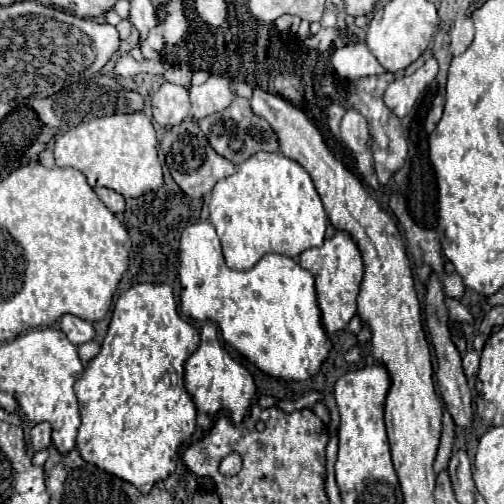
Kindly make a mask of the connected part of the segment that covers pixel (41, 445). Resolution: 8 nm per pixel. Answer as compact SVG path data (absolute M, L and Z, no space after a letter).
M41 422L31 430L31 446L33 450L45 450L51 444L51 424Z

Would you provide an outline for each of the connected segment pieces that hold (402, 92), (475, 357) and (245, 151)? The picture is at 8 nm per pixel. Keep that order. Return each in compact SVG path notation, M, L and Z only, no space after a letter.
M429 58L415 74L411 76L397 76L385 90L385 104L389 106L389 110L399 116L405 118L413 104L417 102L417 98L423 94L423 90L427 88L427 84L437 76L437 60Z
M469 350L463 356L463 370L465 370L467 378L471 378L471 376L475 376L479 372L479 360L481 360L481 354L475 352L475 350Z
M235 98L231 102L231 106L225 108L223 112L217 112L217 114L211 114L211 116L199 120L199 126L205 132L209 144L215 148L215 152L233 164L241 164L243 160L247 160L249 156L253 156L261 150L265 150L265 152L279 150L277 138L275 138L273 130L269 128L267 120L263 120L251 112L247 98Z

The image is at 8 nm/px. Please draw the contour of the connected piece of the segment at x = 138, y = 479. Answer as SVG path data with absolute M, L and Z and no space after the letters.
M135 284L119 294L109 322L101 352L87 364L75 382L81 408L77 448L83 460L97 468L131 482L147 494L157 480L165 480L179 460L179 446L195 432L195 404L185 392L183 374L187 358L197 350L199 332L177 314L173 290L167 284Z

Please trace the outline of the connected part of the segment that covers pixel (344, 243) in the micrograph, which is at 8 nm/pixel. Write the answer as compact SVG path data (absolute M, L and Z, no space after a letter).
M337 232L333 238L325 240L323 246L305 250L299 258L299 264L305 270L309 270L315 278L321 322L323 322L327 334L343 330L357 312L355 300L359 296L359 286L363 280L363 260L361 260L361 252L357 248L357 244L353 242L353 238L347 232Z

